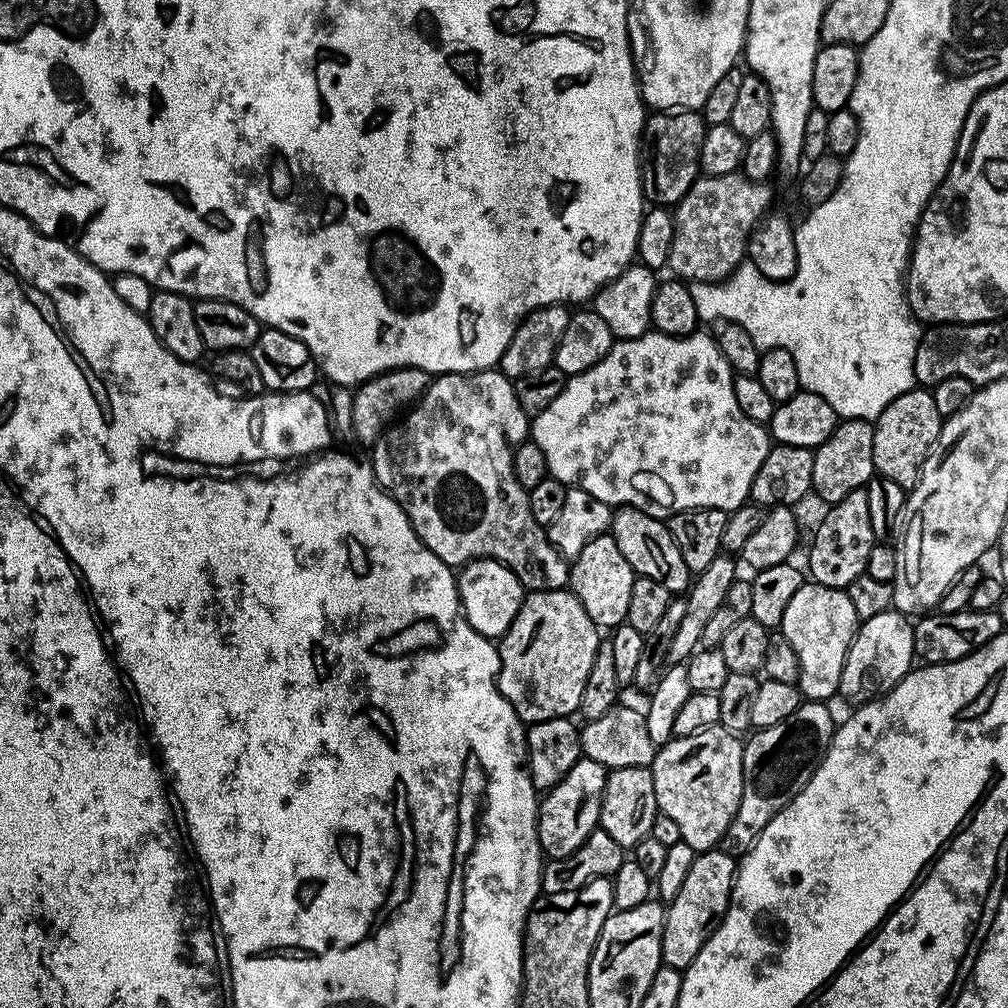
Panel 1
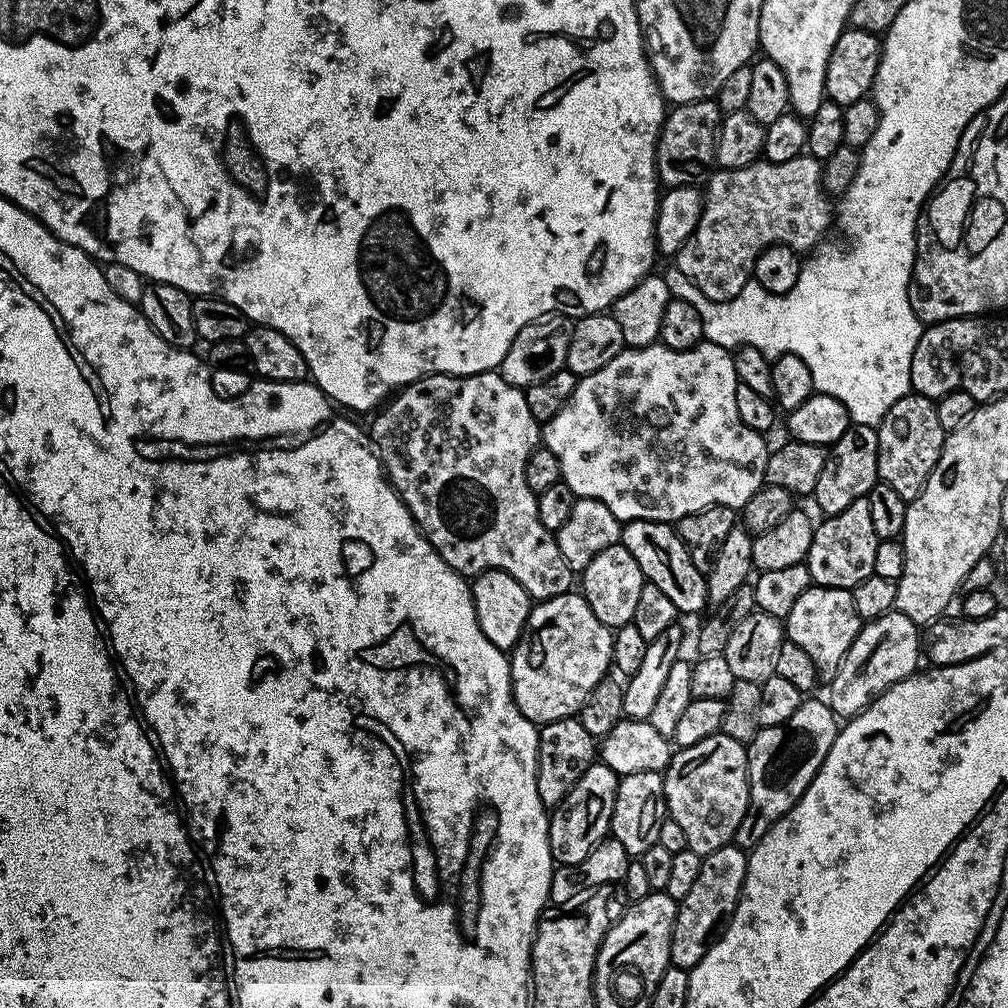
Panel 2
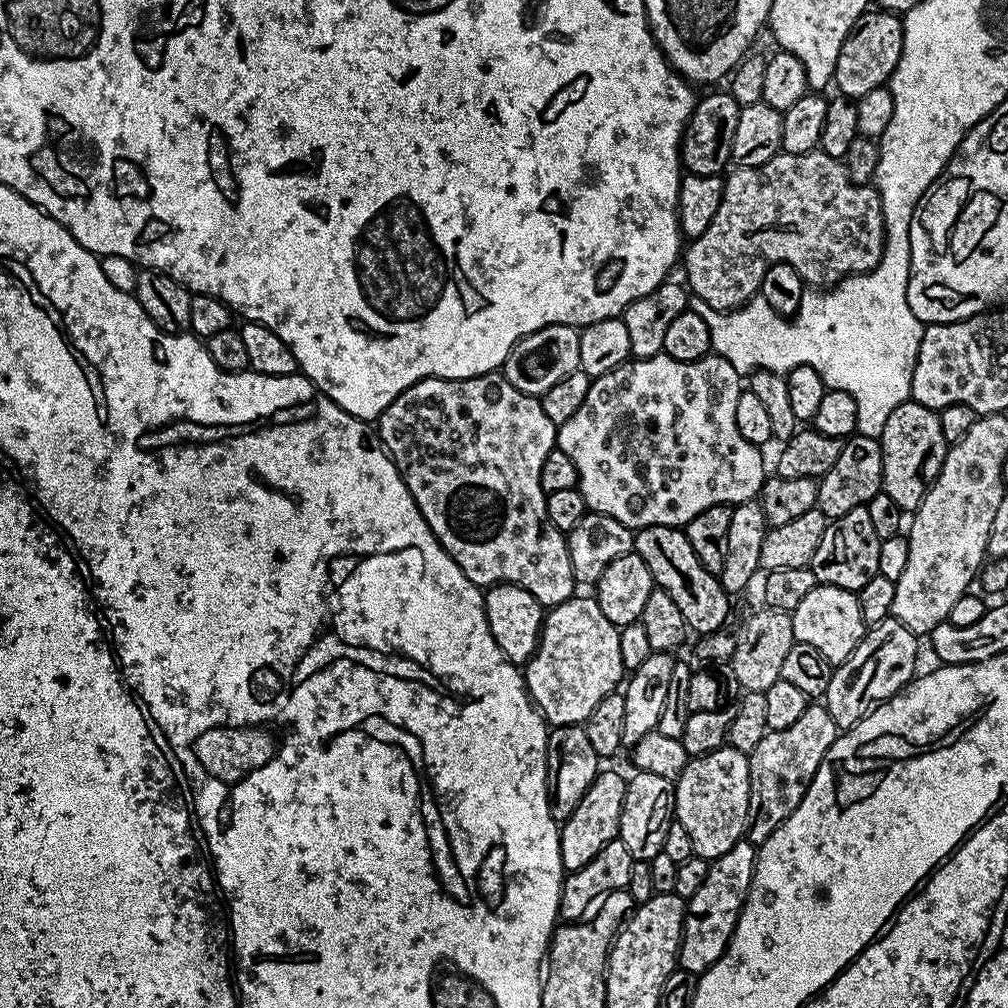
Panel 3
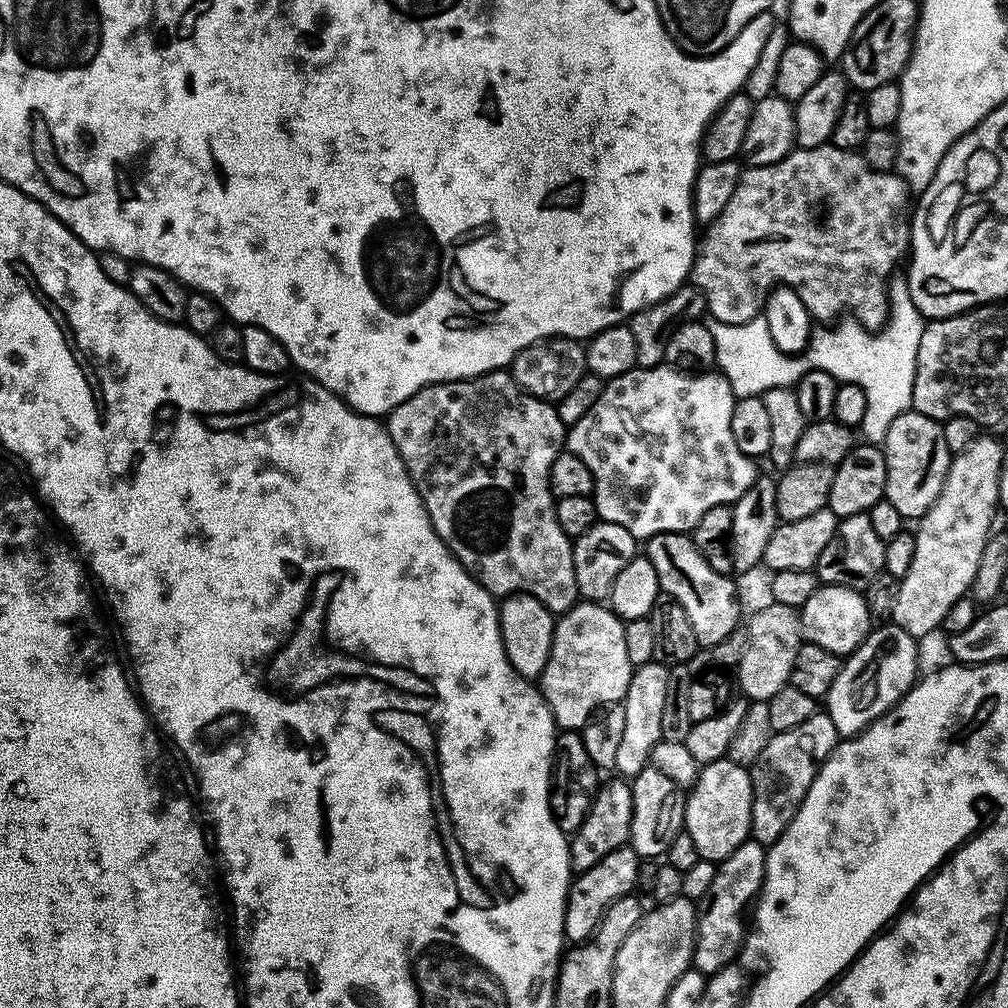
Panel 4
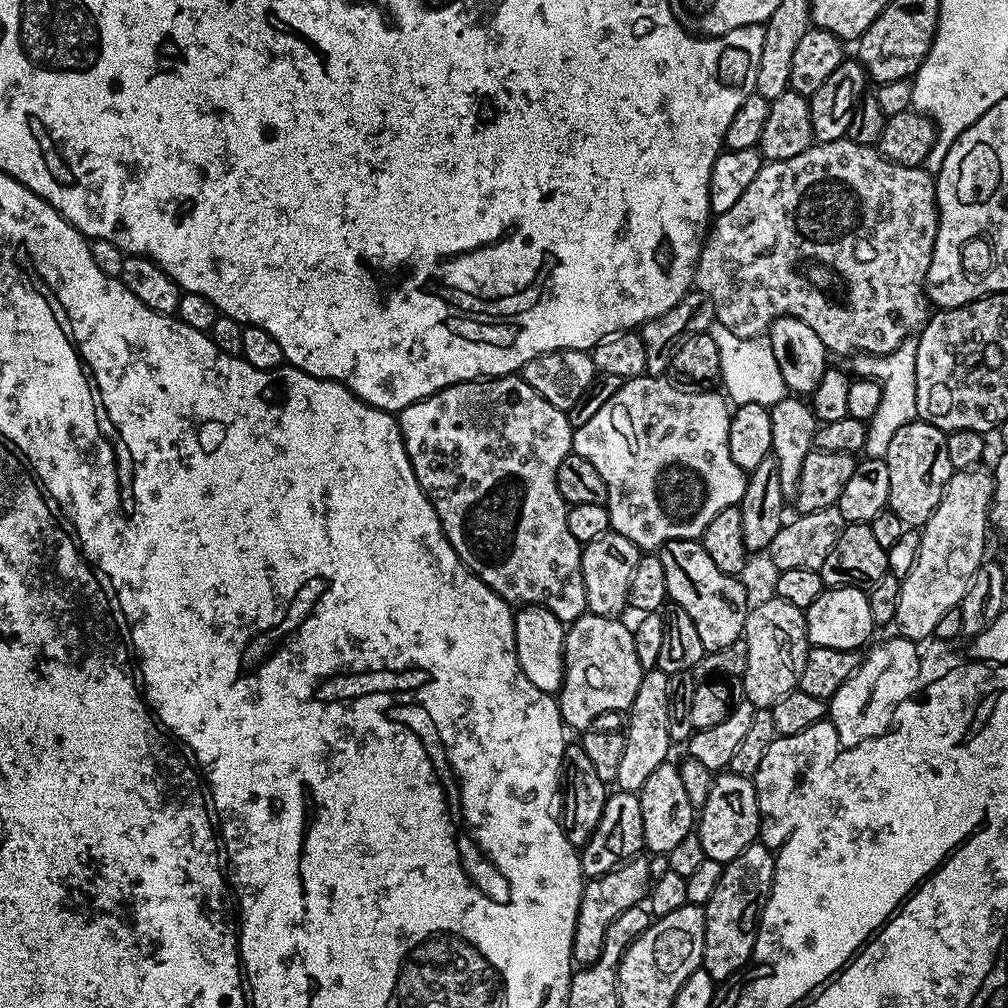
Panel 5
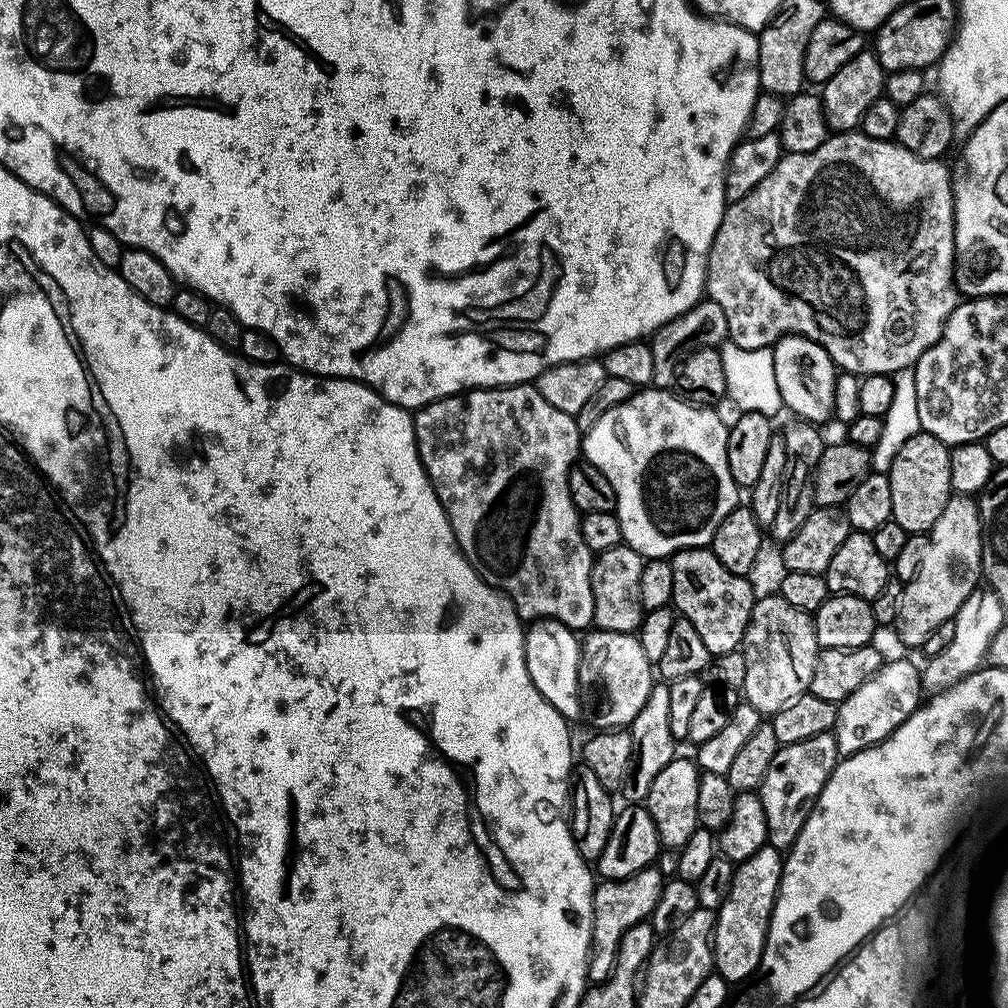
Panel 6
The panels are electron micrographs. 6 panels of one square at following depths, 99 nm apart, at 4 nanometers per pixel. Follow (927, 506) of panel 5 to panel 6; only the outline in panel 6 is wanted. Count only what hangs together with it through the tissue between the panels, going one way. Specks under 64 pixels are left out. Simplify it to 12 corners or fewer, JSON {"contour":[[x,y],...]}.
{"contour":[[919,432],[886,474],[892,520],[926,534],[954,495],[949,445]]}

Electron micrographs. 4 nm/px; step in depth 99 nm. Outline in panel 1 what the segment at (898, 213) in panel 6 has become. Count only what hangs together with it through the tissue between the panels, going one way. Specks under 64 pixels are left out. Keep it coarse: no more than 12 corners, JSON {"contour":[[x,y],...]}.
{"contour":[[699,175],[674,205],[668,268],[718,284],[745,263],[771,183]]}

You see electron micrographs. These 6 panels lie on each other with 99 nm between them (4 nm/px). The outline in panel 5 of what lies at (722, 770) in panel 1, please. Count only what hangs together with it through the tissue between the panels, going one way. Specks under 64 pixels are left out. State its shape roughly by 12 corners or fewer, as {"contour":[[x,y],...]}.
{"contour":[[713,779],[694,831],[704,859],[723,865],[757,843],[751,779]]}

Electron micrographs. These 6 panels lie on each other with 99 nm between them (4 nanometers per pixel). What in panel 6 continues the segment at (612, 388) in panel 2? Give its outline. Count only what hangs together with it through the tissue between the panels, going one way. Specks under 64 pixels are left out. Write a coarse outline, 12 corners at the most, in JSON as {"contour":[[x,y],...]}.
{"contour":[[644,386],[582,436],[624,543],[707,548],[740,503],[729,425]]}

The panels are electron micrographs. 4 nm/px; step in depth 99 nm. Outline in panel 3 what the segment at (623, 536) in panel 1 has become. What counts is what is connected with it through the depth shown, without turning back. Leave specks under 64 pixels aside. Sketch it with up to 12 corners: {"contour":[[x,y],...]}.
{"contour":[[680,528],[634,536],[655,587],[696,634],[725,627],[729,593]]}

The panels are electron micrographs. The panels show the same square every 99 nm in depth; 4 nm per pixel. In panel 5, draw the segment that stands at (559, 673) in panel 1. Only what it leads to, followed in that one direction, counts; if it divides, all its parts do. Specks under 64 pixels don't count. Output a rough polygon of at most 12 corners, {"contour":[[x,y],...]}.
{"contour":[[585,611],[564,634],[560,716],[627,713],[645,668],[623,619]]}

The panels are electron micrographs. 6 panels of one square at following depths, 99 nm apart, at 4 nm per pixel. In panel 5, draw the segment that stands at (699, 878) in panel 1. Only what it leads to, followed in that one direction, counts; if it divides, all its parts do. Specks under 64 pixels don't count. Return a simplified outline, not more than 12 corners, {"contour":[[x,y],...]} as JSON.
{"contour":[[773,849],[724,865],[704,910],[704,963],[727,982],[752,958]]}

